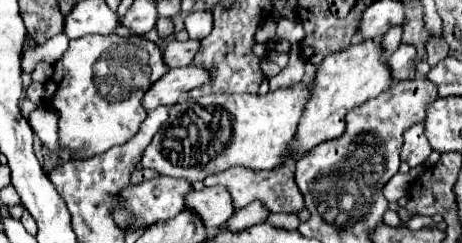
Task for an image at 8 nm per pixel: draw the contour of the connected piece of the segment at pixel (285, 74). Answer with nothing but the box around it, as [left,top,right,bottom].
[269,53,303,89]

